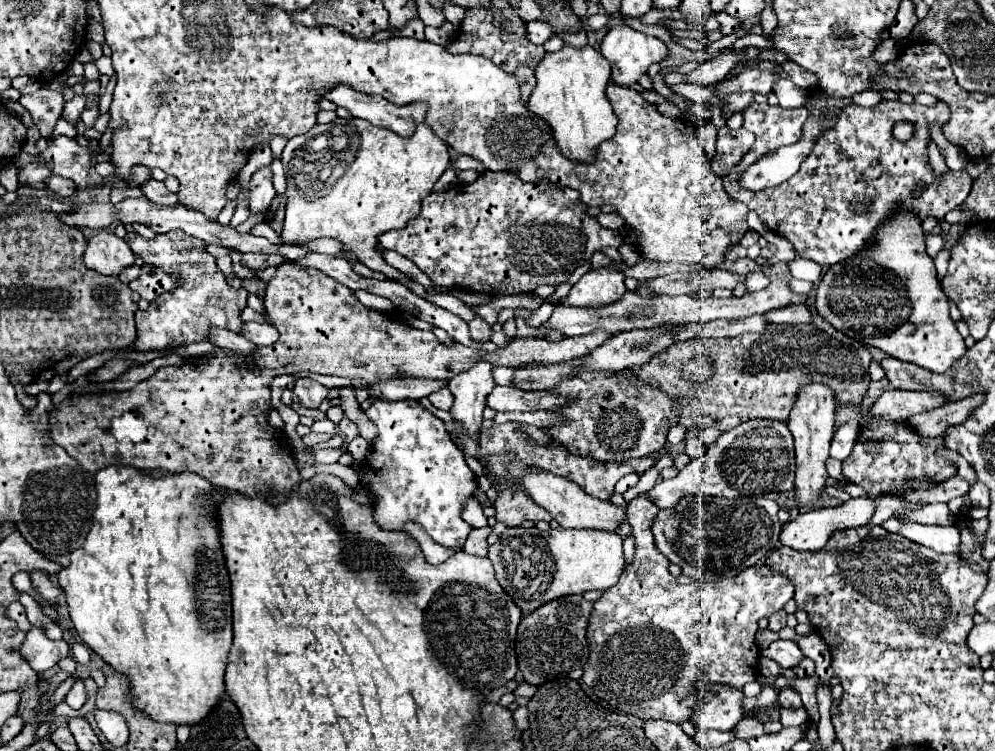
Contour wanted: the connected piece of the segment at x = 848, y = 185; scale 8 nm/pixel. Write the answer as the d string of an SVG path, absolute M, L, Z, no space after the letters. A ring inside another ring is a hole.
M882 98L872 108L850 104L832 118L832 126L814 142L814 150L802 162L798 174L780 186L760 192L738 188L738 174L742 174L762 154L800 140L802 126L810 118L810 110L786 110L782 106L752 102L742 116L744 128L756 136L756 142L742 162L726 174L726 192L750 210L756 210L758 218L772 232L788 238L800 258L810 258L824 268L846 262L854 254L866 250L866 246L874 240L874 234L888 218L892 218L894 212L898 212L898 208L908 208L914 216L918 216L918 220L928 216L942 220L950 210L966 200L972 186L970 178L952 182L950 172L944 176L934 174L928 158L928 144L932 142L930 130L934 126L942 128L950 120L950 106L946 106L946 102L922 106L916 102L904 104L900 100ZM896 116L902 116L916 126L916 136L906 144L896 142L890 134Z

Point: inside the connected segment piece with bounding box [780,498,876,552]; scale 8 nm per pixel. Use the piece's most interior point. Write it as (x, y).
(810, 531)

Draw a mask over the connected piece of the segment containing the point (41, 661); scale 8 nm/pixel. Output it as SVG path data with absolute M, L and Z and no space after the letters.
M30 626L26 638L20 646L22 658L30 664L38 674L56 666L60 658L70 656L70 646L65 640L52 641L44 636L42 626Z

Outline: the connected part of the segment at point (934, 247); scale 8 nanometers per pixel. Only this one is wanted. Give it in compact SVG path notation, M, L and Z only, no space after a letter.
M928 234L928 236L926 236L926 250L928 250L928 254L930 254L932 258L936 258L936 254L938 254L942 248L944 248L944 242L942 242L940 236L936 236L936 234Z

